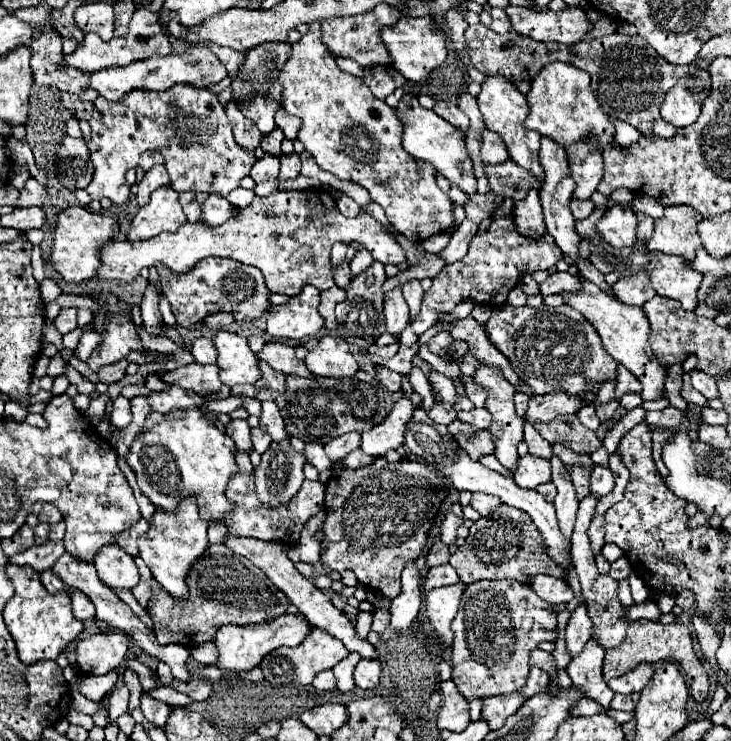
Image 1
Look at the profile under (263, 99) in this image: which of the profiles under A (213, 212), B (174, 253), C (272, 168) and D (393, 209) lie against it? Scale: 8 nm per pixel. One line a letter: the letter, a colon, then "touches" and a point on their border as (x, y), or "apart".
A: apart
B: apart
C: apart
D: touches (277, 80)

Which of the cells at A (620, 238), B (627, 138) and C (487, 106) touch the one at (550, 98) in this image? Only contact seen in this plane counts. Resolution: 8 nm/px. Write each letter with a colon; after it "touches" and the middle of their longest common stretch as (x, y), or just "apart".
A: apart
B: touches (614, 129)
C: touches (526, 117)

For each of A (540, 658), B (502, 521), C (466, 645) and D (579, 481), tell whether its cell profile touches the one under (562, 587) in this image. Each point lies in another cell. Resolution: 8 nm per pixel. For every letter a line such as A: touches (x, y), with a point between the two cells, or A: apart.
A: apart
B: touches (545, 574)
C: touches (540, 596)
D: apart

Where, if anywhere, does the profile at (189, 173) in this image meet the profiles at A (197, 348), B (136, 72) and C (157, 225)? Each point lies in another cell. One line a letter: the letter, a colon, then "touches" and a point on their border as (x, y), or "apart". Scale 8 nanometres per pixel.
A: apart
B: touches (186, 84)
C: touches (174, 188)

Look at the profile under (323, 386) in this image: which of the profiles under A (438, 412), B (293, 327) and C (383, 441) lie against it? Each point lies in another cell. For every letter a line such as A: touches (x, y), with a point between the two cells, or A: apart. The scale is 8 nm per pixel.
A: apart
B: apart
C: touches (376, 425)

